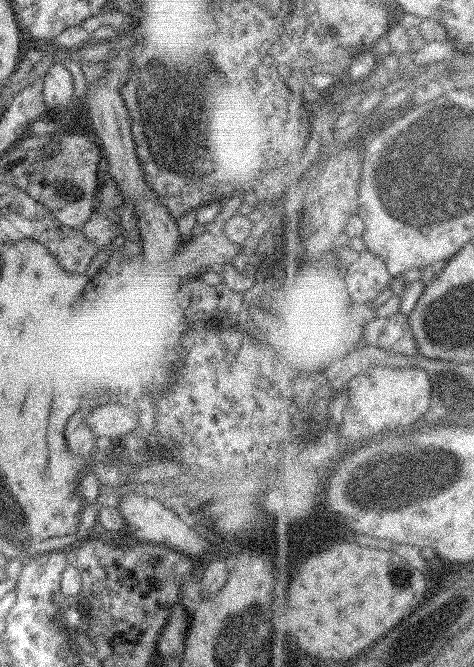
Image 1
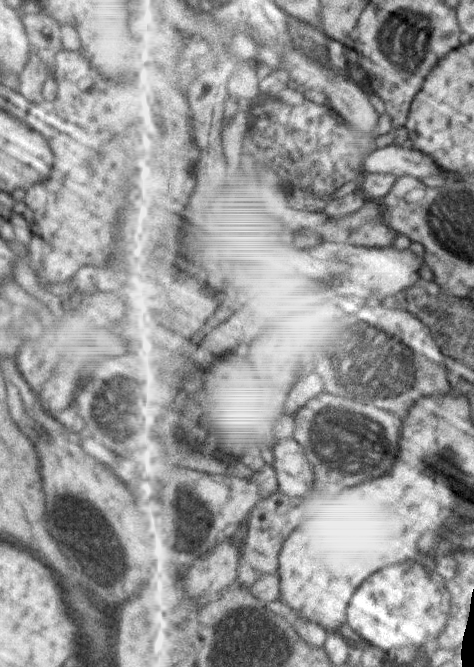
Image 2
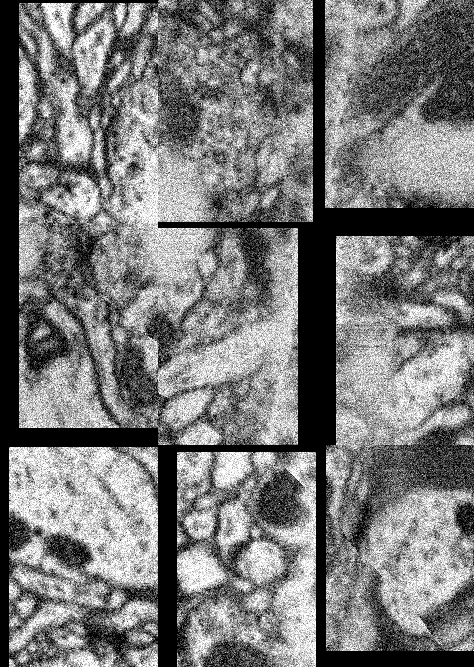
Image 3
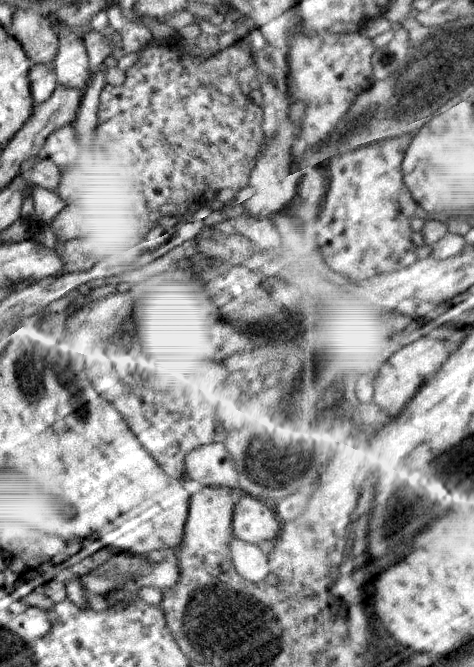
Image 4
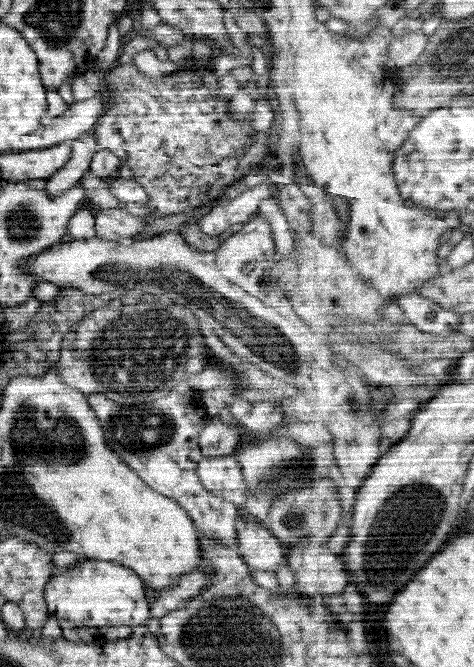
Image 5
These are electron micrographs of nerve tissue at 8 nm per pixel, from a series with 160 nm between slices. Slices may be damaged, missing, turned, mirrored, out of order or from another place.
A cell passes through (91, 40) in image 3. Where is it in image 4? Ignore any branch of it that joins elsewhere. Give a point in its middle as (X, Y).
(60, 108)

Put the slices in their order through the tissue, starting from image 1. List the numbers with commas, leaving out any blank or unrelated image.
1, 3, 4, 5, 2

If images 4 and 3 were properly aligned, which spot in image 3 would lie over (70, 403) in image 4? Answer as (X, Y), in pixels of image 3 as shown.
(77, 458)

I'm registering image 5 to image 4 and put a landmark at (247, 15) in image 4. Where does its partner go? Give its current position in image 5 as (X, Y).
(253, 5)

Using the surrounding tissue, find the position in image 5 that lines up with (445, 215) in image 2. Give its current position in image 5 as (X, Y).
(43, 211)

